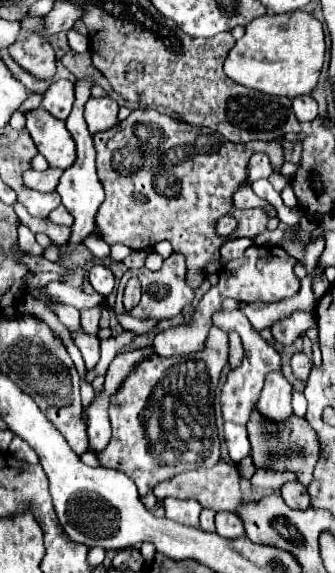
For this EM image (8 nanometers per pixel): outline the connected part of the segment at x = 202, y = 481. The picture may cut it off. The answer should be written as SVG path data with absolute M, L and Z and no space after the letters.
M221 458L213 468L183 472L179 476L173 476L173 478L165 480L165 482L159 482L153 488L153 492L155 492L157 500L163 500L165 496L183 496L183 498L193 498L203 508L213 508L215 512L219 512L219 510L235 512L243 500L241 488L239 488L239 480L241 480L241 476L239 476L237 464L231 462L231 460Z

